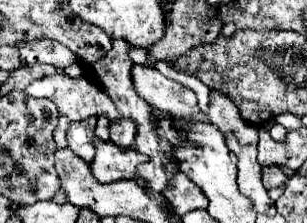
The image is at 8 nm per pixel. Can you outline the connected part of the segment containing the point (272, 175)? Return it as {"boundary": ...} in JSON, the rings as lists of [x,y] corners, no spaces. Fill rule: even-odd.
{"boundary":[[[272,166],[272,167],[262,168],[263,184],[265,184],[268,190],[275,187],[285,186],[286,182],[289,179],[280,169],[277,168],[279,167]],[[268,168],[273,168],[273,169],[268,169]]]}

